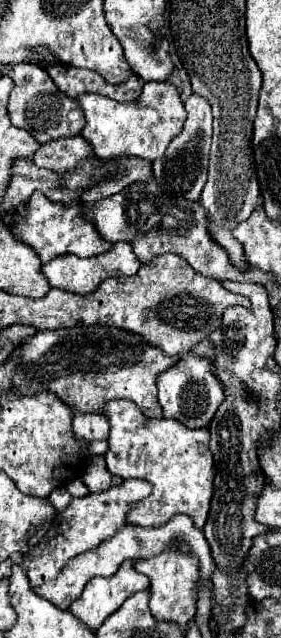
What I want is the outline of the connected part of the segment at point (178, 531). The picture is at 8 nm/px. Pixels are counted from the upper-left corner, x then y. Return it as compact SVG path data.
M185 514L169 520L167 524L163 526L157 526L157 528L143 528L143 526L137 526L137 524L129 524L125 522L123 526L117 528L117 532L109 538L105 538L95 550L87 550L75 558L71 558L65 568L57 574L57 578L49 580L47 584L41 584L41 586L35 586L35 594L39 594L41 598L49 600L51 604L55 604L57 608L61 610L67 610L69 604L81 596L81 590L85 588L85 584L93 578L93 576L113 576L117 572L117 568L125 562L125 560L139 560L139 558L149 558L149 556L155 556L155 554L161 554L169 548L179 548L179 546L185 546L191 550L191 554L199 560L199 580L195 584L195 592L197 596L201 596L203 592L209 592L209 598L211 598L211 604L217 604L215 602L215 586L213 586L213 572L217 570L217 564L211 556L211 546L207 542L207 538L203 536L203 530L197 530L195 524L191 522L191 518L187 518Z

